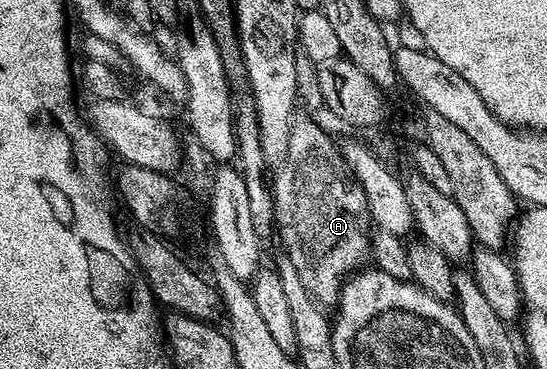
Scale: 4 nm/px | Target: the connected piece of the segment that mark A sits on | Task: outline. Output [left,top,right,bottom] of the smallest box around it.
[272,118,372,305]

